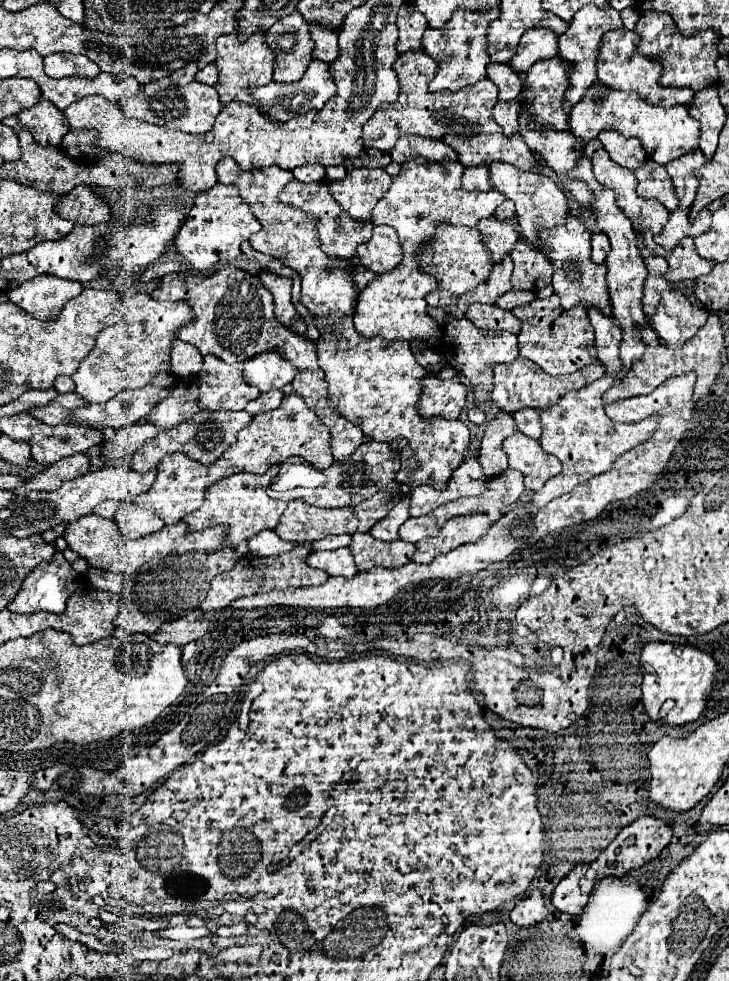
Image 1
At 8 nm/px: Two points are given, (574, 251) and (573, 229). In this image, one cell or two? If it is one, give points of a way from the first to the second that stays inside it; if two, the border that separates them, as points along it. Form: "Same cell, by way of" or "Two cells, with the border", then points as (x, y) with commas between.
Same cell, by way of (573, 240)

